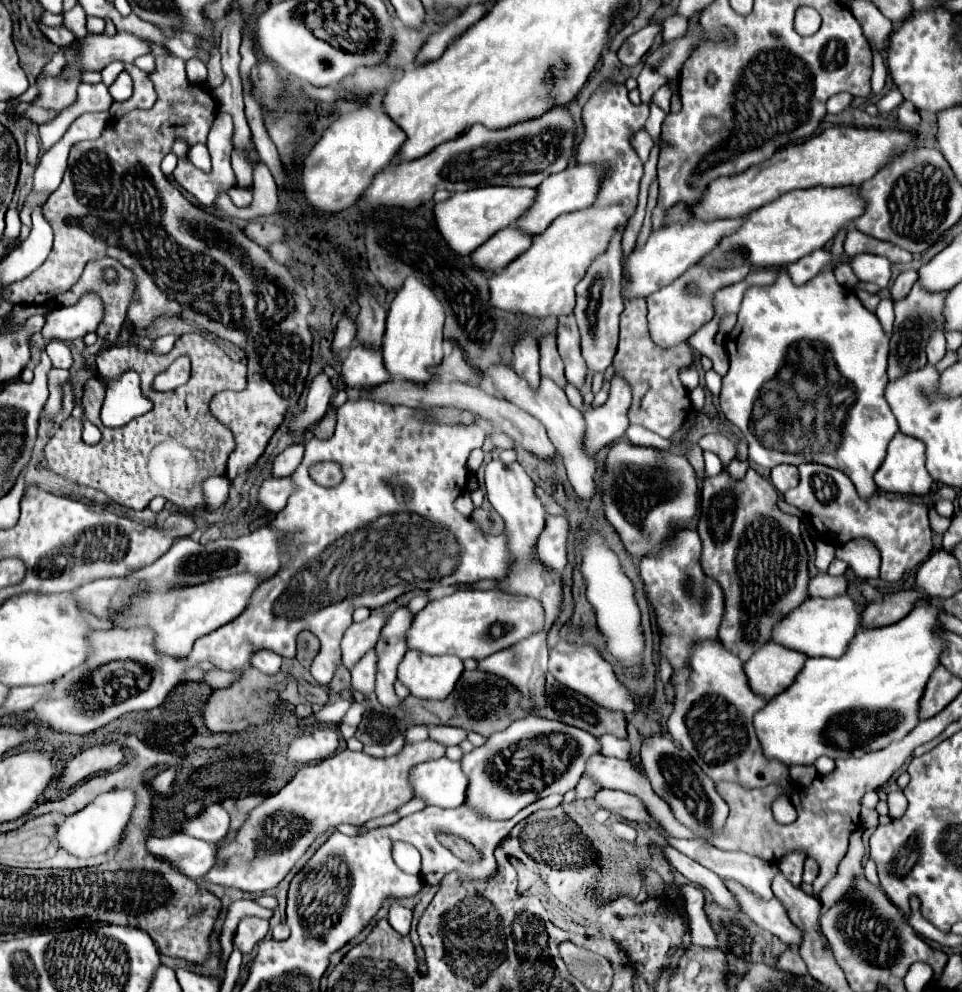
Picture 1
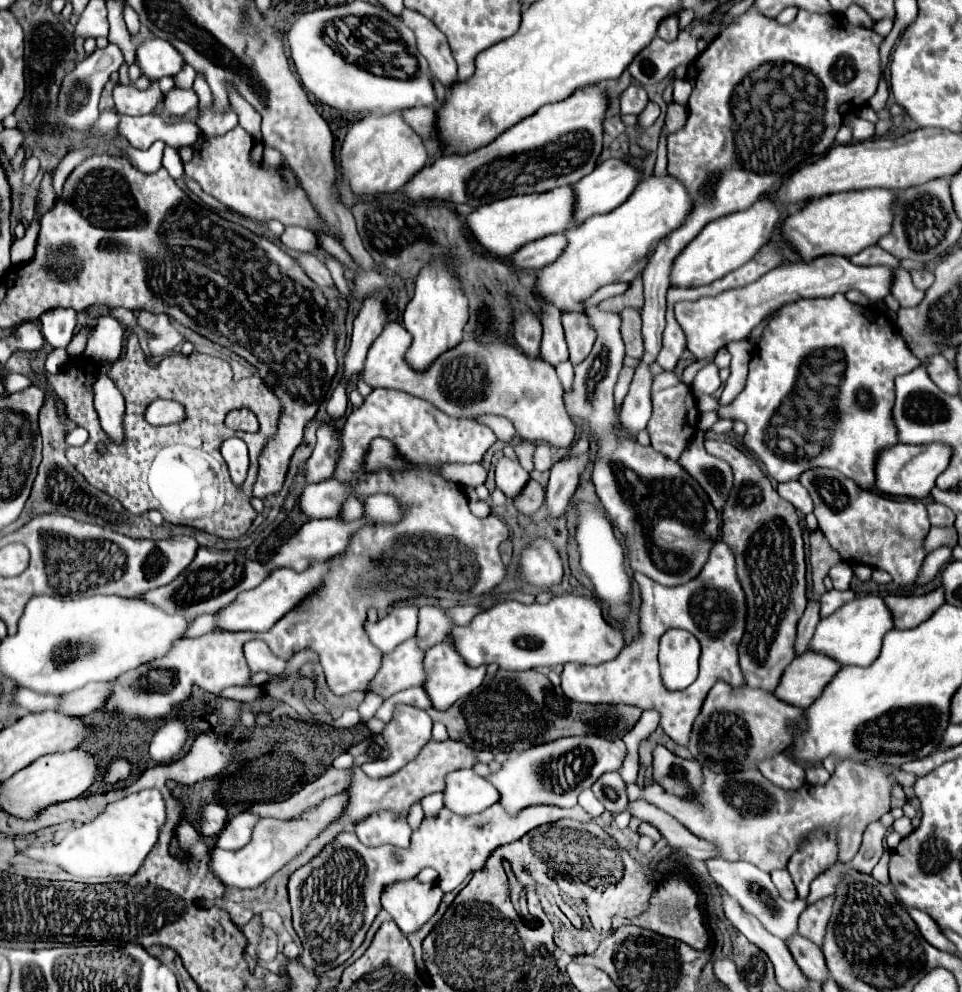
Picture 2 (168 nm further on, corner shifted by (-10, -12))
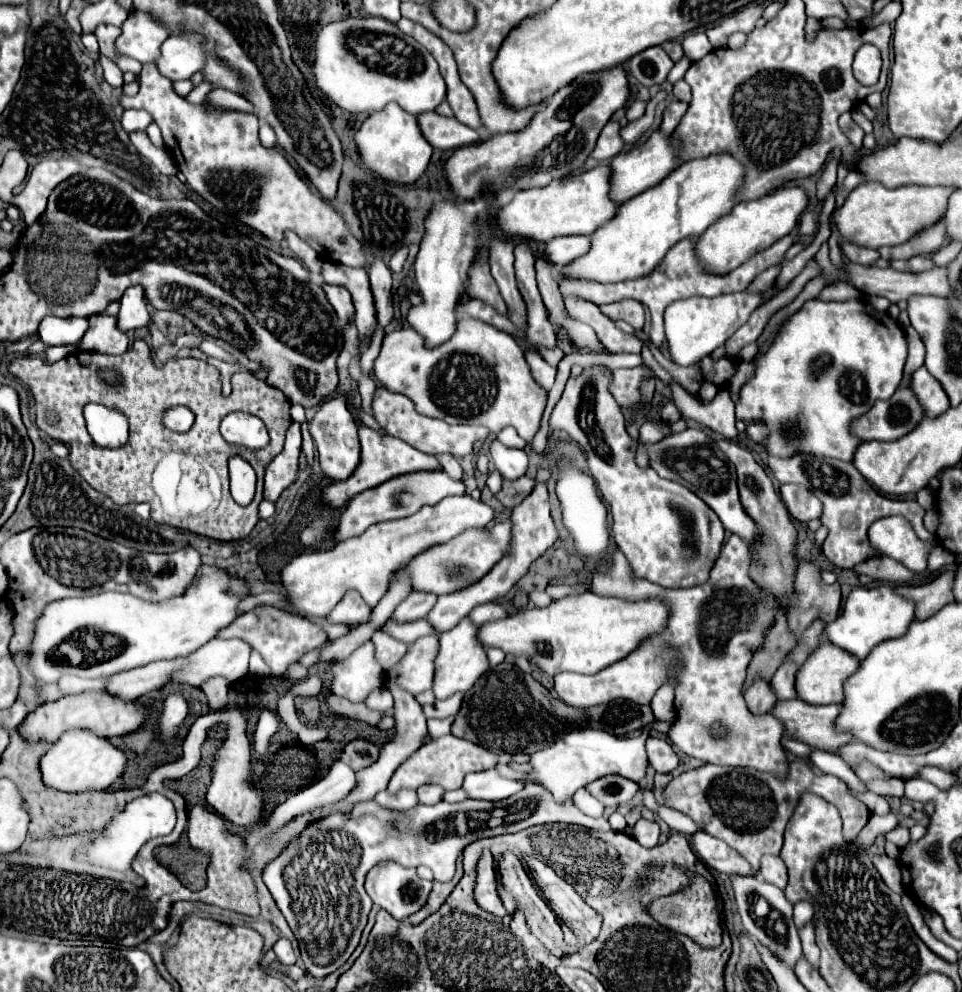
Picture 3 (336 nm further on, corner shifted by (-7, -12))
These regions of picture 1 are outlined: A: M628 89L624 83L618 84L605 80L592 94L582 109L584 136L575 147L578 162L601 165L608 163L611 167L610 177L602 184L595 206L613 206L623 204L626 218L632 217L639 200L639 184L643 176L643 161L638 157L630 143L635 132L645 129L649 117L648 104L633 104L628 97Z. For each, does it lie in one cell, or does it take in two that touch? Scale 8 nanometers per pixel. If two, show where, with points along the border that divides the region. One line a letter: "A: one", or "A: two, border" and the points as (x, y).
A: one

